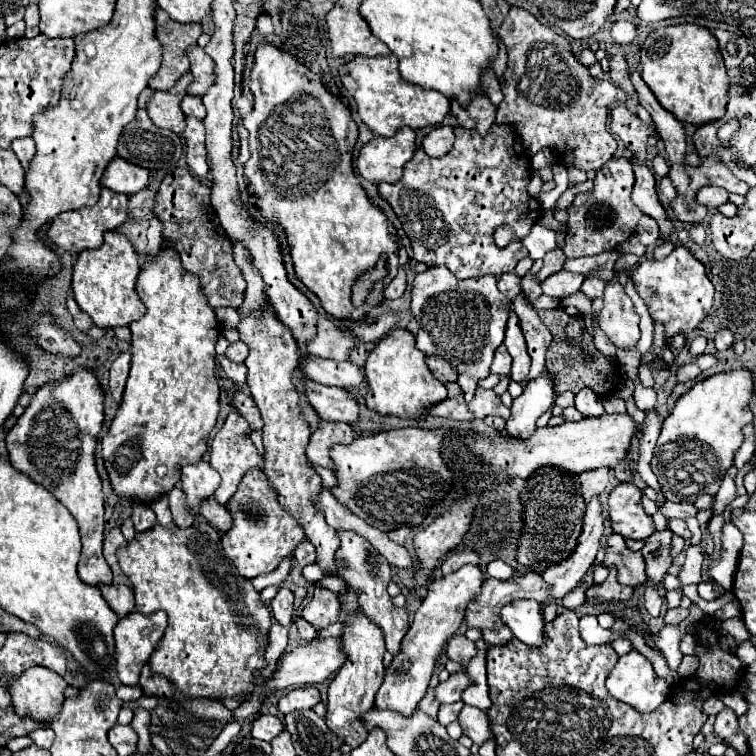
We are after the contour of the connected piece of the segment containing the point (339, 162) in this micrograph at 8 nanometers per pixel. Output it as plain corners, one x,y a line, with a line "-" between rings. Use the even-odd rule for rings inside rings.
262,42
256,50
250,74
250,92
254,94
254,110
242,120
242,124
250,132
248,144
252,152
252,160
246,162
246,166
256,168
256,172
248,176
252,194
256,196
256,208
266,222
284,228
296,278
318,296
320,306
336,320
366,318
374,306
384,302
384,284
390,284
396,276
398,248
388,234
388,220
384,212
368,200
352,170
352,148
358,138
358,128
350,110
326,90
316,74
302,66
294,56
284,54
268,42
-
380,256
388,260
388,274
374,286
370,300
362,308
354,308
350,302
352,284
360,274
372,270

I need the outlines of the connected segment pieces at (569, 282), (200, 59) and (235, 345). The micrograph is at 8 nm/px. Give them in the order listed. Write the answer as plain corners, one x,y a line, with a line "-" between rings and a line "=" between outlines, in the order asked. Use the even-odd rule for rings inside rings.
560,270
552,276
548,276
544,282
542,282
542,292
546,296
552,296
552,298
564,298
564,296
570,296
574,292
580,290
584,282
584,276
582,274
574,274
574,272
568,272
568,270
=
190,46
186,52
190,60
190,72
194,80
188,86
188,94
204,96
204,92
212,86
214,80
214,62
206,56
206,52
200,46
=
240,340
232,342
232,344
228,346
228,350
226,350
226,356
230,356
230,360
234,360
234,362
244,362
246,354
248,354
248,348
246,348

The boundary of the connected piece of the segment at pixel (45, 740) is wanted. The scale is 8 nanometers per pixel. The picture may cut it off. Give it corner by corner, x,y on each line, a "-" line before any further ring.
46,728
46,730
36,730
36,732
30,734
30,738
34,740
36,746
40,746
40,748
50,748
50,746
52,746
52,740
54,740
54,732
52,732
50,728

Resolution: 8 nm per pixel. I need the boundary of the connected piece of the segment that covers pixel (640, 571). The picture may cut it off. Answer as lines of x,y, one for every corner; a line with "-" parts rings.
612,534
606,540
606,564
618,566
618,582
632,588
646,582
644,558
640,552
632,552
620,534

